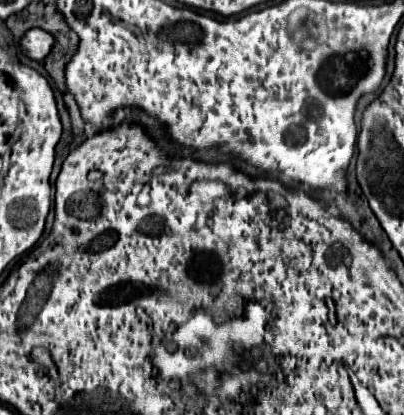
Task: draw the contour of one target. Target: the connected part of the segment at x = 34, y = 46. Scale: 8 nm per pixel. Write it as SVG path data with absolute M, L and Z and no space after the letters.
M29 29L25 33L25 37L21 39L21 51L29 57L29 59L35 59L35 61L43 61L51 47L55 43L55 37L43 29Z

